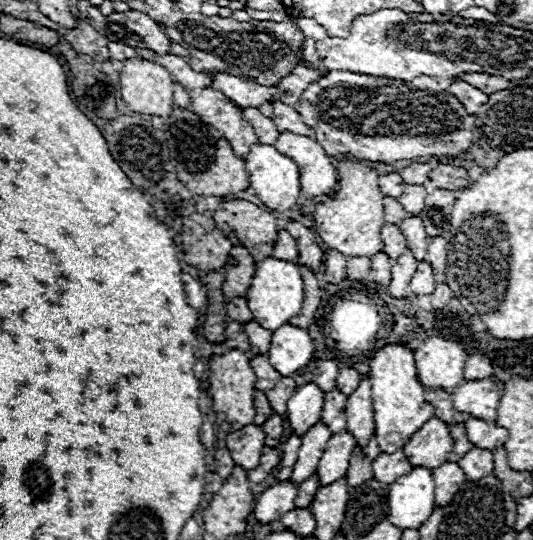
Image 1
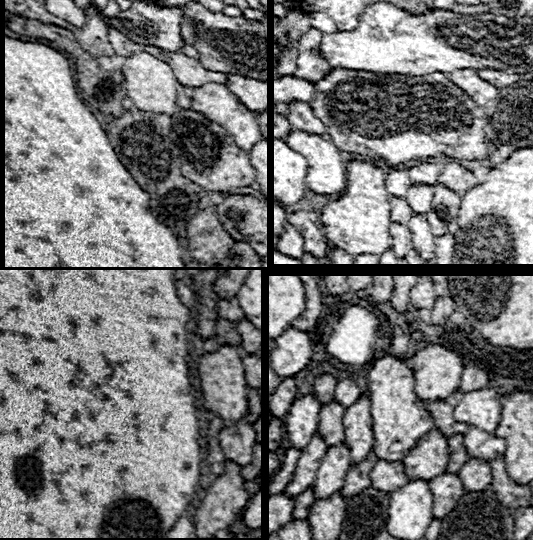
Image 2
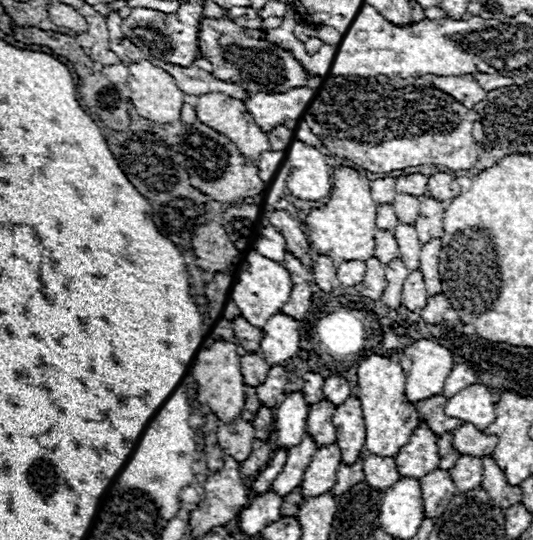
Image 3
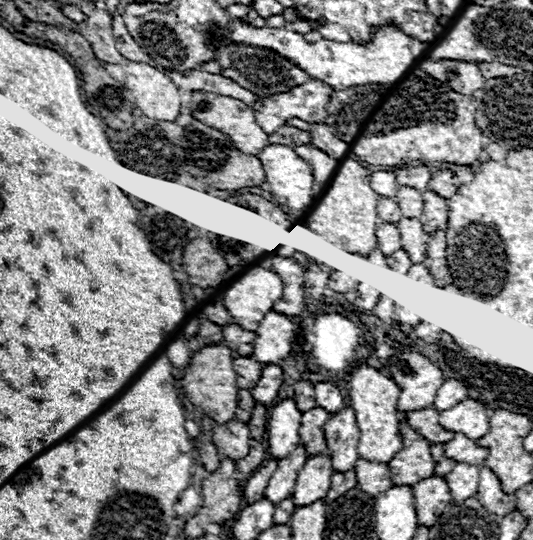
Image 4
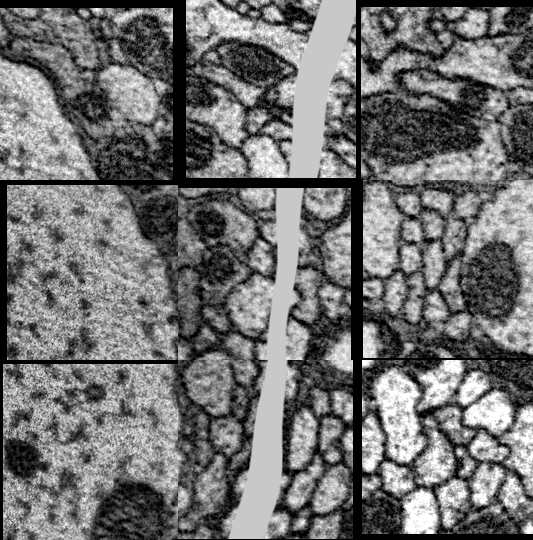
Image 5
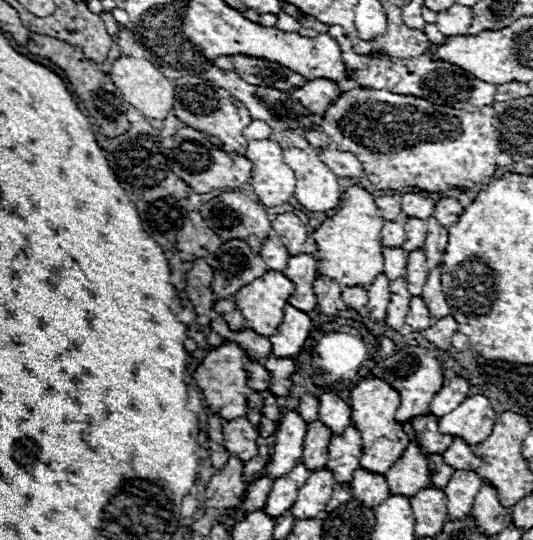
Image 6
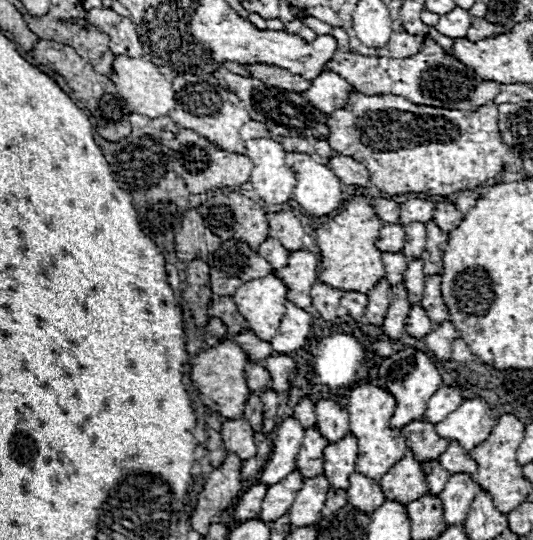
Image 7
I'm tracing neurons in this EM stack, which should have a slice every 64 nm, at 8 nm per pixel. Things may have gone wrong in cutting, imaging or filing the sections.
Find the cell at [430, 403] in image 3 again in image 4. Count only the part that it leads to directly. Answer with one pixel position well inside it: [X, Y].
[426, 422]

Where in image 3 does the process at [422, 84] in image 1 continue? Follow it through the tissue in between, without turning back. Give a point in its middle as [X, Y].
[384, 124]

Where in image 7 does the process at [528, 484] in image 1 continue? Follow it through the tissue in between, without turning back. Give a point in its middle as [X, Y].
[484, 523]

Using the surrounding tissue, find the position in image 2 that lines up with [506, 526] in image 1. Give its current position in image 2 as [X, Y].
[508, 532]

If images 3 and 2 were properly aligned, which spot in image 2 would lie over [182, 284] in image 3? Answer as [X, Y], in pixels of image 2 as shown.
[166, 277]

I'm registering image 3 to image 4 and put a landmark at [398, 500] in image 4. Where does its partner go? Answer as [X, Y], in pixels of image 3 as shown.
[401, 498]

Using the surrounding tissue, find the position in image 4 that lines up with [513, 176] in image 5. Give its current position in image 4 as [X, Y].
[492, 153]

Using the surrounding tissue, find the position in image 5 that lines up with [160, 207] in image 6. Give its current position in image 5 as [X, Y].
[157, 209]

